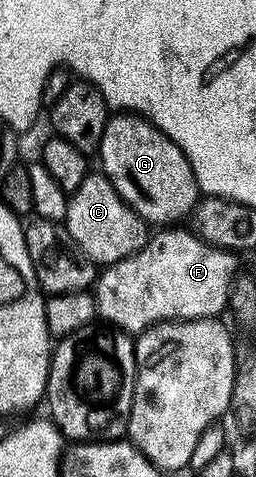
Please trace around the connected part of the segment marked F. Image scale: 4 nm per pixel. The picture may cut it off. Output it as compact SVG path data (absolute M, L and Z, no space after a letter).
M172 225L149 238L147 245L130 257L107 264L97 274L94 284L97 316L105 324L129 333L139 333L154 323L169 319L211 319L227 308L228 294L232 292L232 278L238 273L237 256L224 247L210 245L195 231Z

